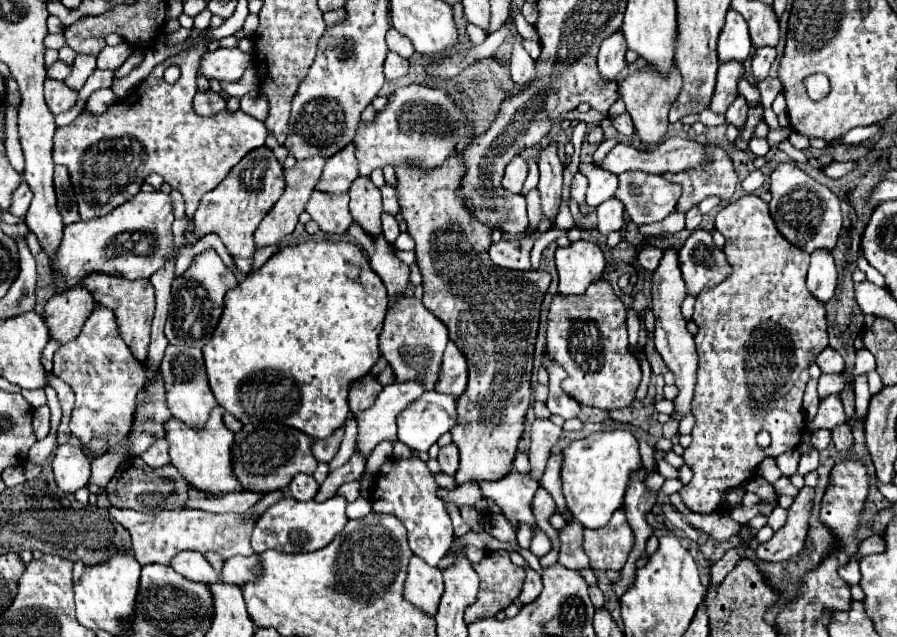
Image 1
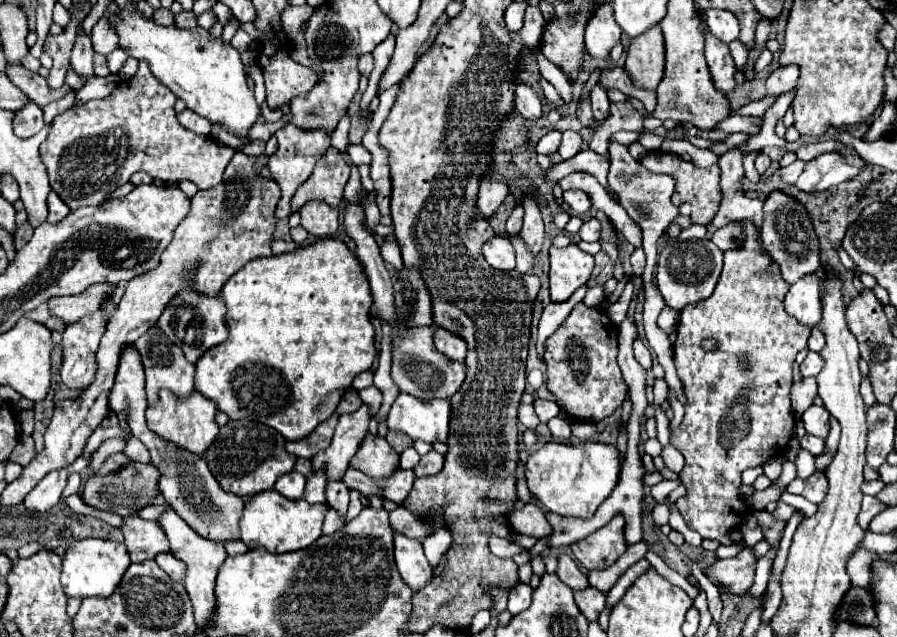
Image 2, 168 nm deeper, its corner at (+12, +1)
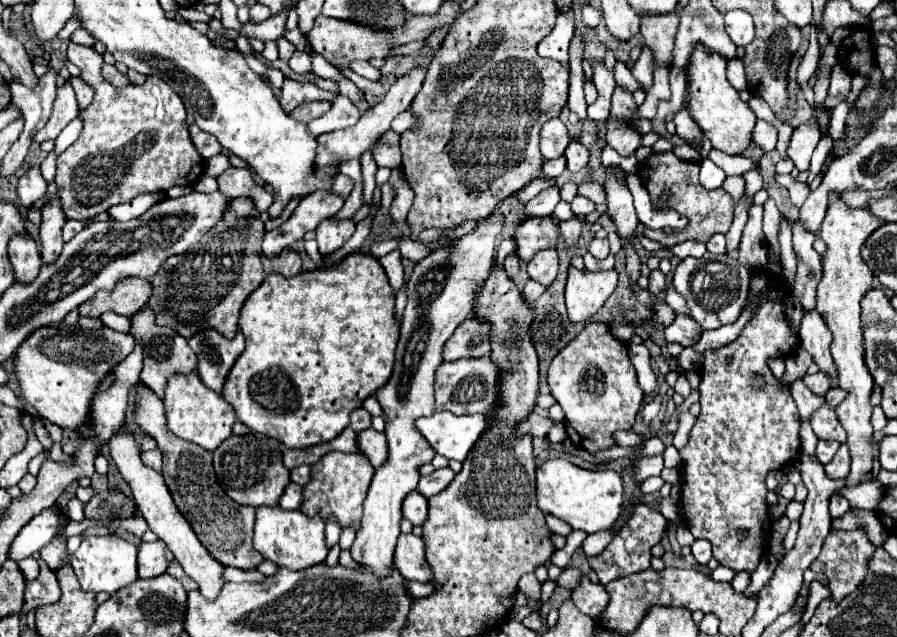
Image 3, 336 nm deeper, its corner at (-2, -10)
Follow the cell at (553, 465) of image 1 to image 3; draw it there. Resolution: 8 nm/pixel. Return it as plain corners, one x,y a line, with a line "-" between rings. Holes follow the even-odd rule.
566,568
556,580
558,586
574,590
578,586
582,573
578,569

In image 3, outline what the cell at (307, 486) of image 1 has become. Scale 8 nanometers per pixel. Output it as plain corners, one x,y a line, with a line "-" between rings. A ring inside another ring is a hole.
290,482
290,484
286,486
286,490
284,490
278,506
284,508
284,510
298,510
298,508
300,508
300,492
302,492
302,486

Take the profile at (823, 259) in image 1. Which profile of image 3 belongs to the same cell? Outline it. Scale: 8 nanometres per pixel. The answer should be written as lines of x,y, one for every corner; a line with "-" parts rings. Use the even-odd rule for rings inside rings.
816,310
804,312
804,320
800,324
800,346
812,356
818,370
830,376
832,388
838,388
836,364
830,356
830,340
832,334
828,332
824,320
820,320
820,314

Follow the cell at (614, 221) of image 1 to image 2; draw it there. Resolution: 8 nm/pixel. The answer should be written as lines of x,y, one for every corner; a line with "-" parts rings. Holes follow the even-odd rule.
596,217
584,221
584,225
580,227
580,237
582,241
598,241
600,239
600,221

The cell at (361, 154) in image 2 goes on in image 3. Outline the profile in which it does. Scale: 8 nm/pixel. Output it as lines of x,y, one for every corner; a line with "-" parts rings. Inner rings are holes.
380,144
374,152
372,152
374,160
378,166
386,166
386,168
398,168
400,166
400,148
398,146
390,146
390,144

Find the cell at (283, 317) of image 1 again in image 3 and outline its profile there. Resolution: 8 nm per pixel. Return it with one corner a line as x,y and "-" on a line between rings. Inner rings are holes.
348,254
336,266
312,270
312,272
300,272
294,278
284,278
284,276
274,276
274,274
268,276
268,280
264,280
264,284
246,300
244,310
240,314
240,332
246,338
246,350
236,360
234,368
230,370
222,398
234,408
236,418
242,424
246,424
250,430
272,436
288,448
308,448
308,446
322,444
322,442
336,438
348,426
350,412
360,408
368,396
374,396
376,390
388,382
392,368
394,368
394,350
400,338
400,322
396,320
396,314
394,314
394,290
388,284
388,276
384,268
380,266
380,262
370,254

